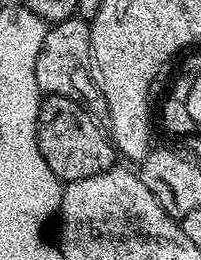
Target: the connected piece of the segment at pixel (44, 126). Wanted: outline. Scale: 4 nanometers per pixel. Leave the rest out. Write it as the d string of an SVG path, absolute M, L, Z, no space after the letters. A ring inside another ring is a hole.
M45 95L40 102L40 113L36 123L38 150L46 158L46 166L62 182L90 178L117 163L118 153L110 139L109 133L98 125L97 117L91 116L78 102L65 96Z

